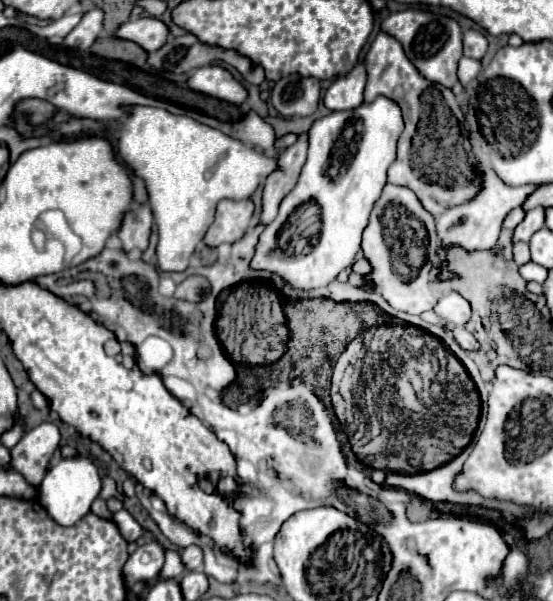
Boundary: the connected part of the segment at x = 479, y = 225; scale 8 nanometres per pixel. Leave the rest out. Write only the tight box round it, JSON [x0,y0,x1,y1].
[436,169,536,281]

